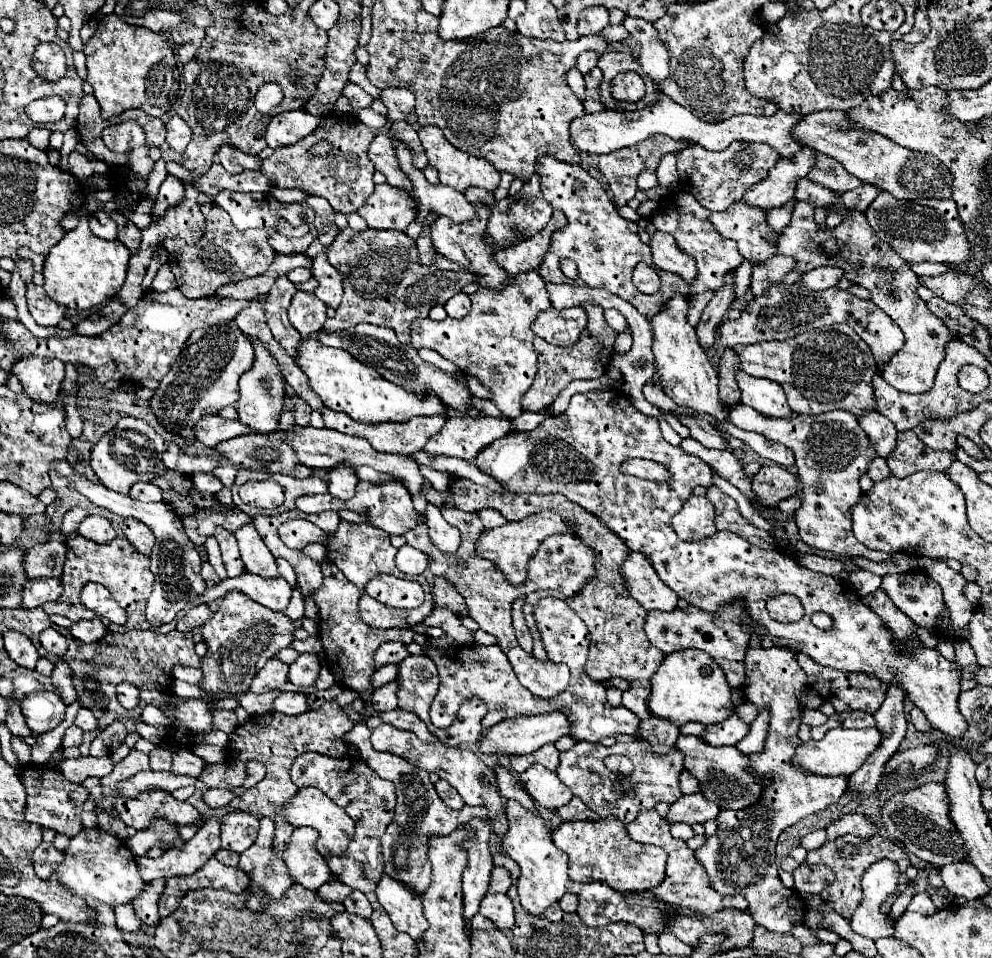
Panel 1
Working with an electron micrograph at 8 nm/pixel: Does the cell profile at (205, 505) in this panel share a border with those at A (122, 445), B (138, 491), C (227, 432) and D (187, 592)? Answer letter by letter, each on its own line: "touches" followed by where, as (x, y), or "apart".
A: touches (158, 476)
B: touches (159, 489)
C: apart
D: touches (181, 522)

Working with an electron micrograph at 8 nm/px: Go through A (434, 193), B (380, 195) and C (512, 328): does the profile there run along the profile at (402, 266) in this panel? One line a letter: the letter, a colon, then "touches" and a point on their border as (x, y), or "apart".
A: touches (409, 236)
B: touches (387, 229)
C: touches (412, 323)

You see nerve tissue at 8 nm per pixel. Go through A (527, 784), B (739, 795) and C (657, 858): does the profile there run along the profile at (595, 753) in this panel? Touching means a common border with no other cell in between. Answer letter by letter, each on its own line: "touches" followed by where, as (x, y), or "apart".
A: touches (564, 783)
B: touches (682, 756)
C: touches (614, 816)

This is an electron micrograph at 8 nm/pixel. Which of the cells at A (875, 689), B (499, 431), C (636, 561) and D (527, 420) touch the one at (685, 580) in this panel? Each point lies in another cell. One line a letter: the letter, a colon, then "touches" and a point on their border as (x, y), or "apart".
A: touches (843, 670)
B: touches (490, 444)
C: touches (656, 572)
D: touches (530, 430)

